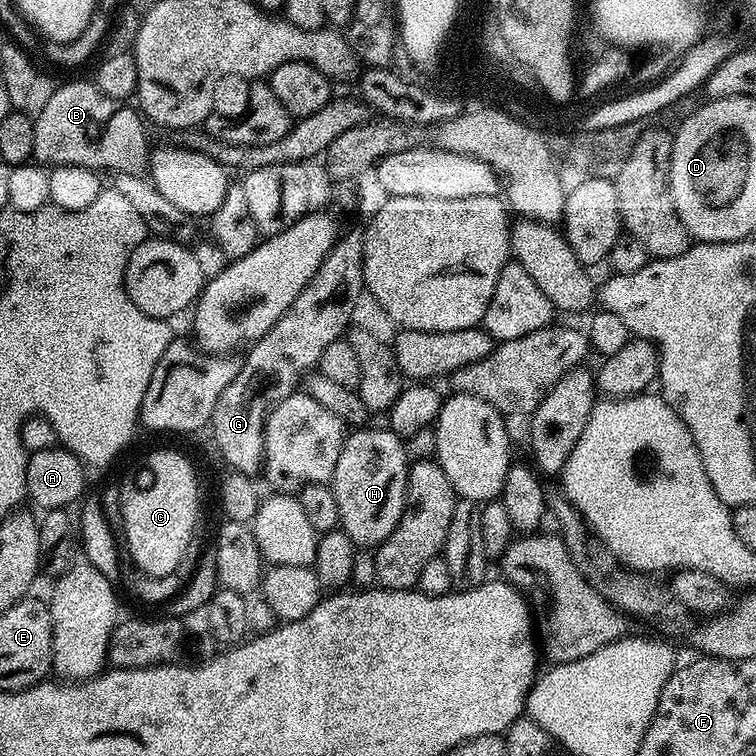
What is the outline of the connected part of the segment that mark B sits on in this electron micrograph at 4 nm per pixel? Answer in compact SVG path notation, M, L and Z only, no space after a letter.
M76 80L73 84L64 84L44 105L40 113L34 116L34 150L32 160L41 166L82 166L93 170L103 170L108 174L118 172L145 171L150 155L150 143L144 128L140 125L142 116L131 103L121 102L102 94L95 83L84 80Z

